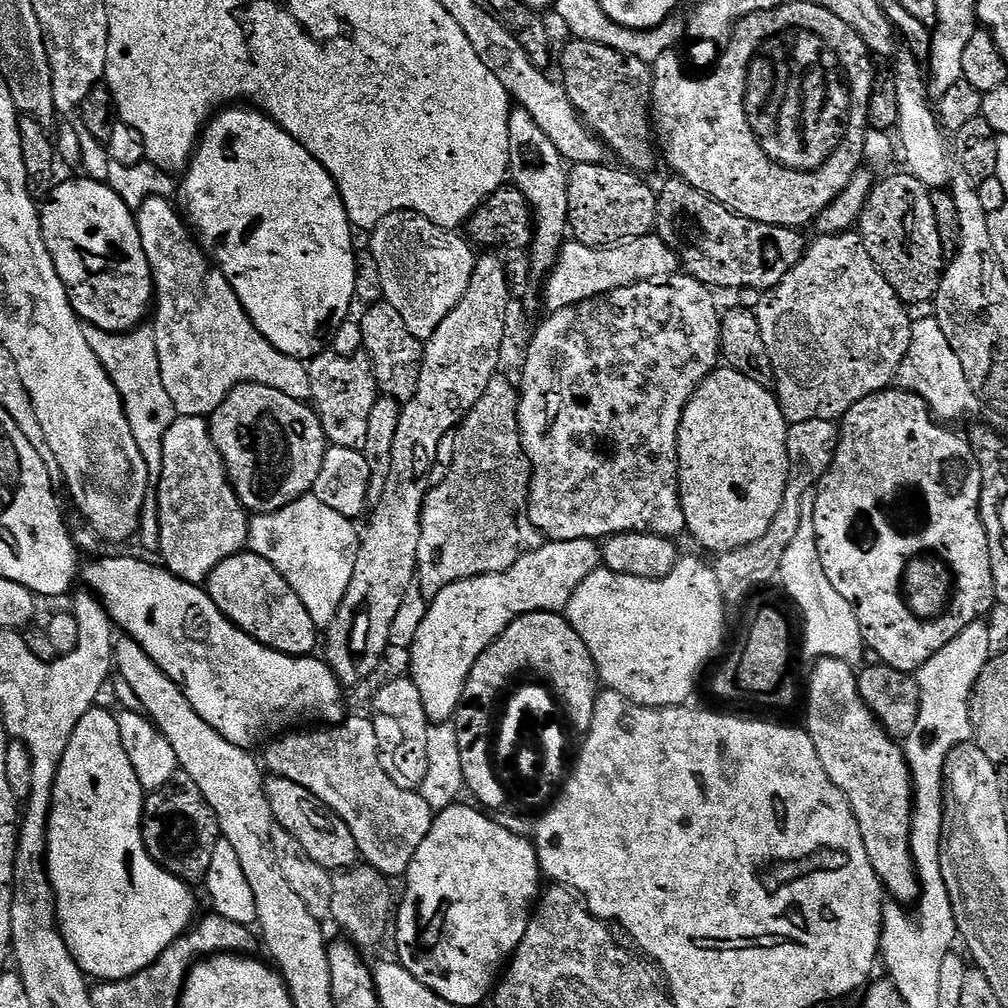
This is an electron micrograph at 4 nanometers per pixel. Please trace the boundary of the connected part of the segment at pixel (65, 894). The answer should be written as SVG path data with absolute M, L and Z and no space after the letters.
M94 706L74 726L74 734L70 734L70 746L66 746L66 754L62 754L62 762L58 766L56 785L52 791L52 813L48 819L48 877L56 895L56 919L60 932L64 935L66 946L74 958L74 962L85 976L96 982L125 980L149 968L175 940L180 939L193 923L192 911L196 908L196 900L192 897L193 889L174 874L170 874L150 858L144 845L142 826L144 824L144 802L146 793L138 782L138 774L134 774L134 766L130 766L130 758L122 746L122 734L118 730L118 722L113 713L108 713L101 706Z

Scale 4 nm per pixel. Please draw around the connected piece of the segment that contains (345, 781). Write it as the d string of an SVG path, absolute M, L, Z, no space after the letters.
M350 716L337 725L317 730L296 730L273 739L264 750L262 764L271 775L281 776L304 786L332 812L338 814L338 818L342 818L346 826L350 826L350 834L354 834L354 842L367 867L376 868L389 878L403 877L407 873L418 846L422 846L422 838L430 834L434 809L420 796L419 791L398 786L382 769L378 736L369 717Z

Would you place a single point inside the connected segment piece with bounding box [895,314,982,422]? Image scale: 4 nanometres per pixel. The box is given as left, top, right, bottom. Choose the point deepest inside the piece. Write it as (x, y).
(931, 370)

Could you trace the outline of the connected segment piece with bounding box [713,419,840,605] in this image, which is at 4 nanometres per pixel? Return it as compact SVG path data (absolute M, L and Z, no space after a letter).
M811 419L810 422L791 424L787 434L787 482L782 506L762 538L749 546L721 553L714 562L715 577L725 603L742 601L754 588L774 582L781 568L784 553L795 537L801 520L802 498L805 491L816 486L832 465L840 441L840 430L835 421Z

